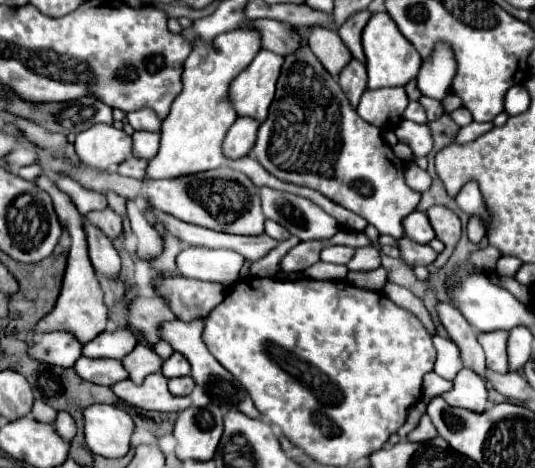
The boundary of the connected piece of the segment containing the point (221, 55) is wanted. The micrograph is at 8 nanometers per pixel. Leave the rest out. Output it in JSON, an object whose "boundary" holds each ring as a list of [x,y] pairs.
{"boundary":[[[249,26],[237,28],[233,32],[225,32],[217,38],[213,38],[211,42],[205,42],[205,40],[199,40],[199,38],[195,40],[193,52],[185,60],[183,90],[173,100],[169,116],[163,120],[161,148],[157,152],[157,156],[149,162],[147,178],[173,178],[173,176],[197,174],[197,172],[229,166],[233,170],[239,170],[239,172],[247,174],[255,182],[255,186],[269,186],[269,188],[277,188],[277,190],[287,190],[287,192],[293,192],[293,194],[299,194],[303,198],[313,200],[327,214],[331,214],[339,222],[339,226],[343,226],[343,230],[365,230],[367,228],[365,218],[361,218],[355,212],[349,212],[347,208],[339,206],[337,202],[321,196],[317,190],[309,190],[309,188],[303,188],[303,186],[293,186],[291,182],[273,178],[249,154],[243,156],[243,158],[237,158],[237,160],[231,160],[231,158],[223,156],[221,144],[225,140],[227,130],[237,120],[237,112],[233,110],[233,106],[229,102],[229,84],[241,70],[245,70],[251,64],[251,60],[257,56],[259,50],[261,50],[261,34],[255,28],[249,28]]]}

